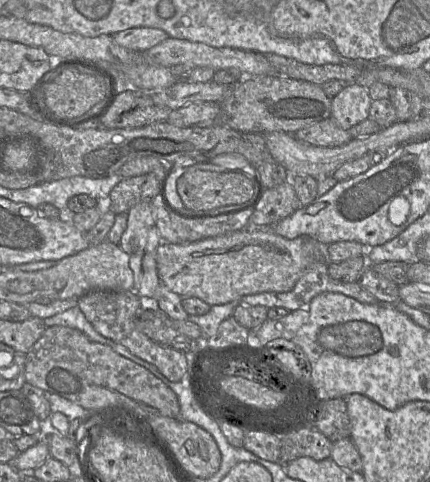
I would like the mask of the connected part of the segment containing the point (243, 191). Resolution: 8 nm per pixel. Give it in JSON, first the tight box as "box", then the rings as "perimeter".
{"box":[177,167,261,211],"perimeter":[[[188,167],[177,177],[177,192],[184,206],[193,211],[240,206],[242,210],[255,205],[261,195],[261,185],[250,174],[241,171],[213,172]]]}

